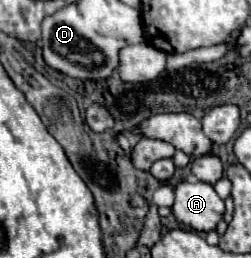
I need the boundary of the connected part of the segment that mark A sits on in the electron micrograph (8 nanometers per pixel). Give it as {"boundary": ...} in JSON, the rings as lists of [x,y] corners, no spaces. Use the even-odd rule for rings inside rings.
{"boundary":[[[182,181],[174,187],[174,217],[196,231],[212,231],[224,215],[224,201],[210,183]]]}

